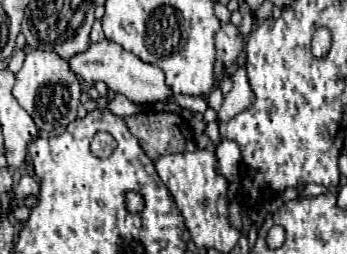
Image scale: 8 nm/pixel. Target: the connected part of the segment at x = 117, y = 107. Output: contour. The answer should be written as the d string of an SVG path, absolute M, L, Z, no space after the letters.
M117 95L113 101L109 101L109 109L111 109L115 115L123 117L123 115L133 115L133 113L145 109L145 105L143 105L143 107L141 107L141 105L135 105L135 103L127 101L123 95Z

